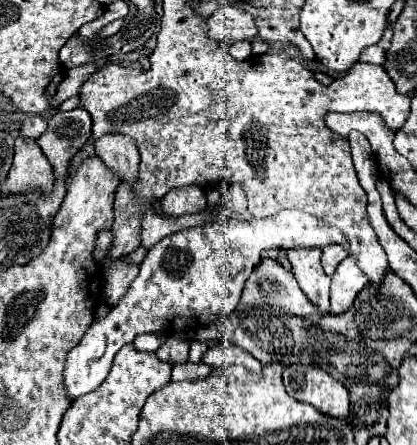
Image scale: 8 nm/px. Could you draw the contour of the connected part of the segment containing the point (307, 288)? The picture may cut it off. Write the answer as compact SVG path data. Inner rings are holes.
M291 249L287 251L291 261L291 271L301 287L301 291L309 297L309 301L321 311L329 313L329 277L325 275L319 257L321 249Z

